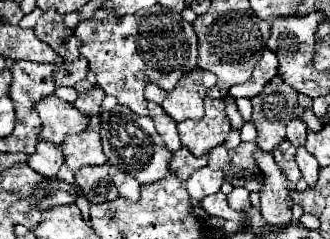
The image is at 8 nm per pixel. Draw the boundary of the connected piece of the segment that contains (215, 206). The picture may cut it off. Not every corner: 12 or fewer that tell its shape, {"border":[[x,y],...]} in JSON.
{"border":[[222,192],[206,196],[200,206],[208,216],[246,220],[246,212],[232,210]]}

